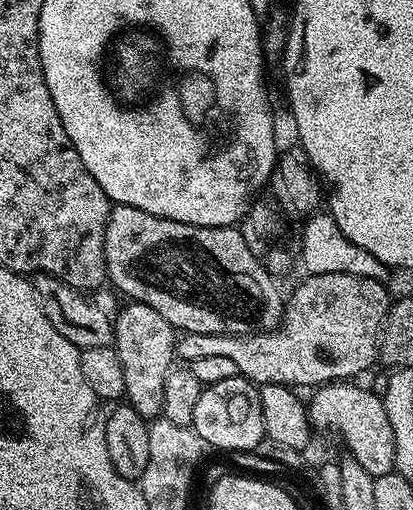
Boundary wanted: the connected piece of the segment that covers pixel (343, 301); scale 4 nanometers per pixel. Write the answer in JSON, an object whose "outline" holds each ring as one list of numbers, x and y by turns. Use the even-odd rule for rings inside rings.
{"outline":[[315,274,314,276,306,275,305,281,294,290,293,293,288,293,287,303,283,308,283,319,280,325,273,329,272,332,254,332,247,336,232,336,231,334,199,334,198,332,186,332,177,341,175,349,176,355,181,356,182,361,192,362,199,358,212,358,214,354,220,354,222,358,227,358,231,362,235,362,238,373,244,376,247,380,252,380,254,384,260,386,262,384,287,384,290,386,298,386,302,384,303,387,309,388,308,390,316,389,322,384,332,384,334,382,349,382,360,372,368,370,372,364,378,363,377,359,377,340,381,336,381,327,385,321,385,315,391,303,391,295,384,287,386,286,382,281,375,278,367,278,366,276,352,276,351,274]]}

